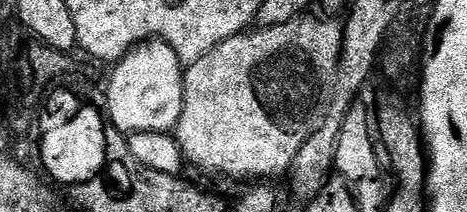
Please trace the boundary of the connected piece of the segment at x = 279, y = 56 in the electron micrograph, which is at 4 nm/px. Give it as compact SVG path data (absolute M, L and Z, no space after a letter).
M309 17L250 28L223 40L207 56L188 63L183 112L177 121L175 137L190 167L198 166L205 174L222 174L225 178L253 178L249 180L273 180L269 178L288 171L304 141L320 128L335 88L343 48L343 26L333 19L336 17Z

